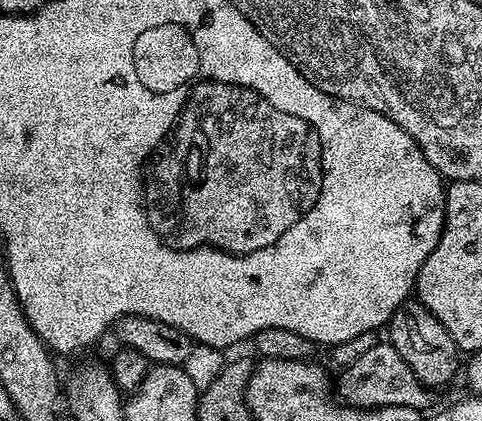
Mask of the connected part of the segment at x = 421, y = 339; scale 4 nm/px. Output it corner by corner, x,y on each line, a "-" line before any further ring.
418,301
402,304
388,320
387,331
389,335
387,338
392,347
398,349
402,361
406,361
406,365
410,365
410,369
414,369
418,381
422,381
424,387
429,389
444,387
455,377
456,355
458,356
456,342
454,337
450,337
446,325
442,325
442,321
438,321
438,317
434,317
434,313
430,313
430,309
426,309

